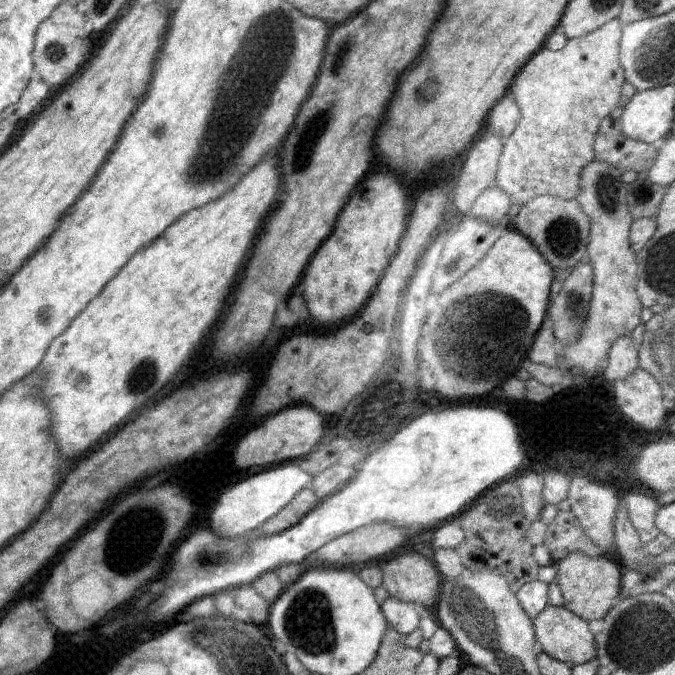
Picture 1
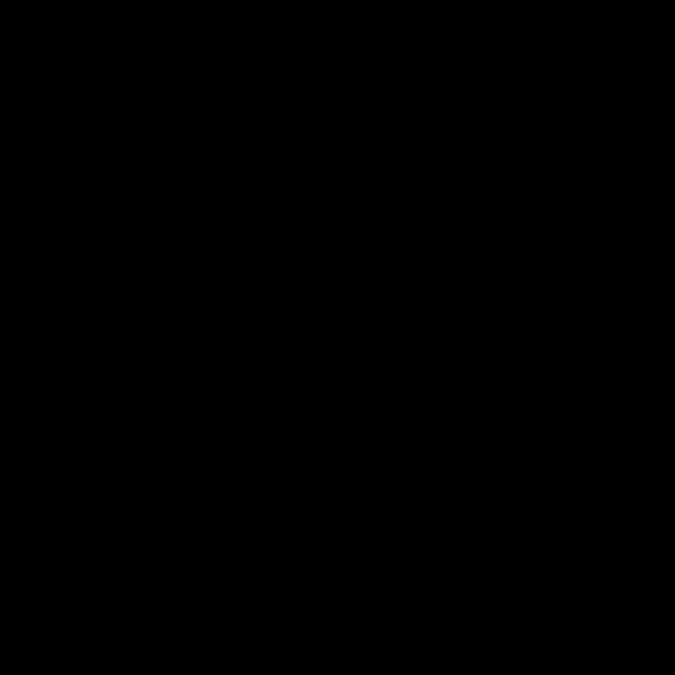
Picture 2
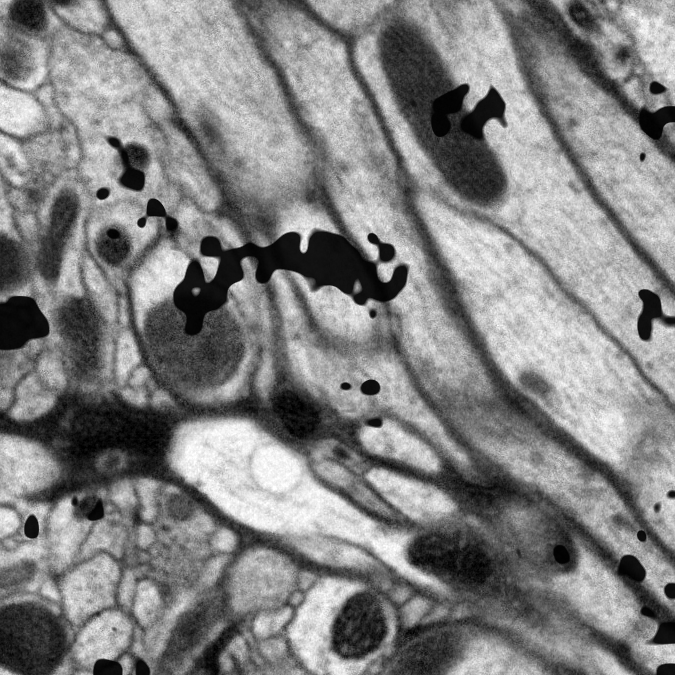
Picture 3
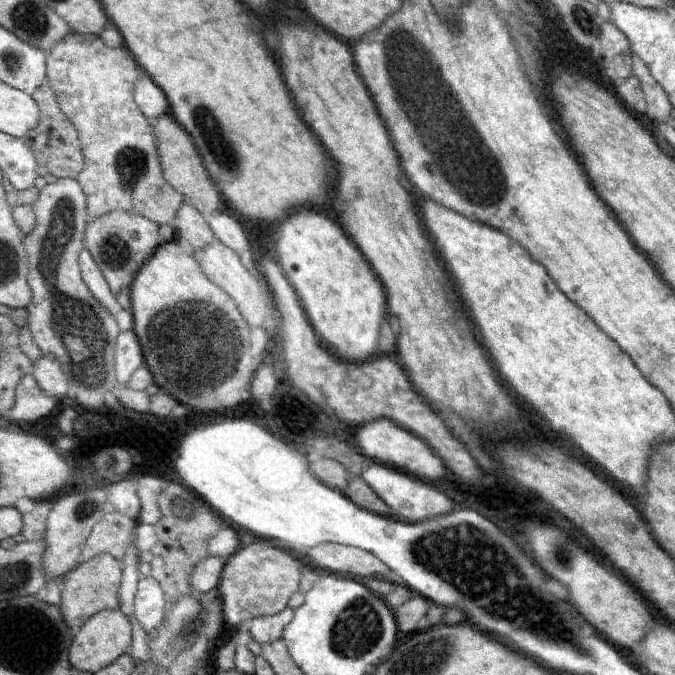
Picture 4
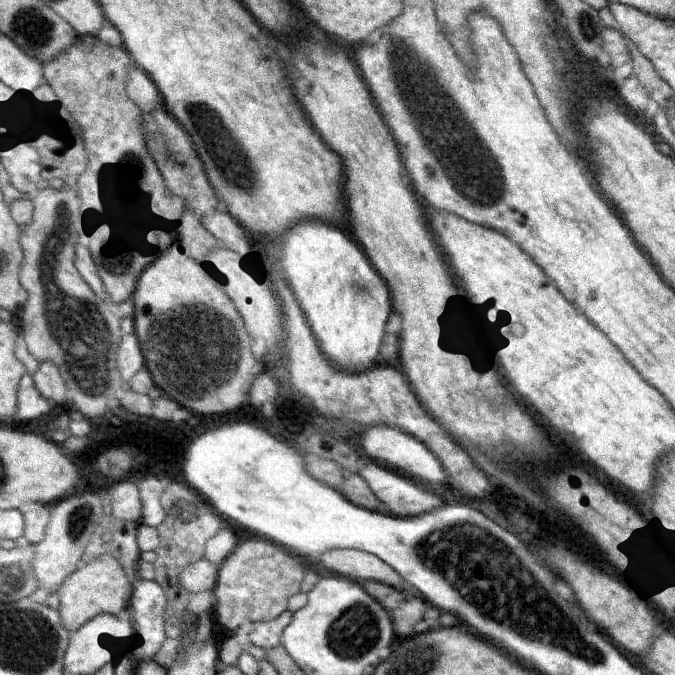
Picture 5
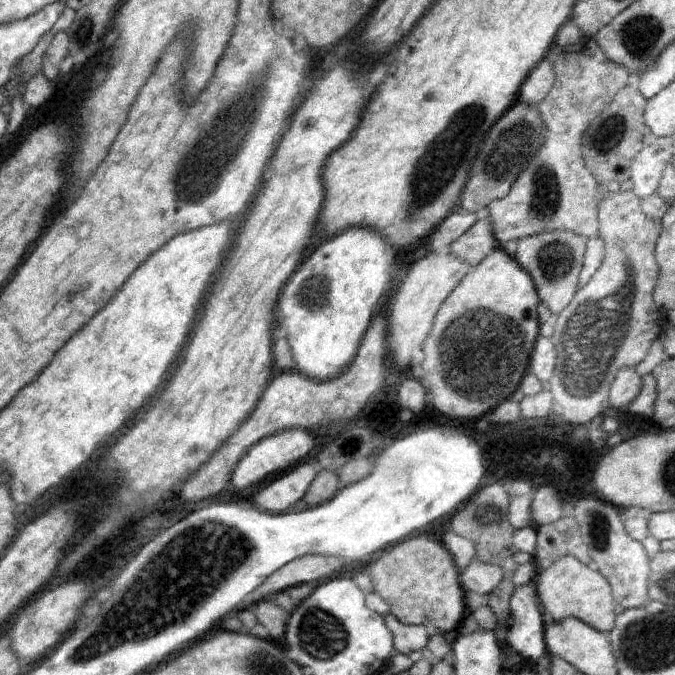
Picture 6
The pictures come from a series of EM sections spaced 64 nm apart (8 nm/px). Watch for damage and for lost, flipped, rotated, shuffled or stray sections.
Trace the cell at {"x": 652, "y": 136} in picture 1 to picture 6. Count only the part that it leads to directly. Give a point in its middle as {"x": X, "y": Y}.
{"x": 667, "y": 113}

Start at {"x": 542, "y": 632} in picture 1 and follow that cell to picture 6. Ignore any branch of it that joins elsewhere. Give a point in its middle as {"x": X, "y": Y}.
{"x": 590, "y": 651}

